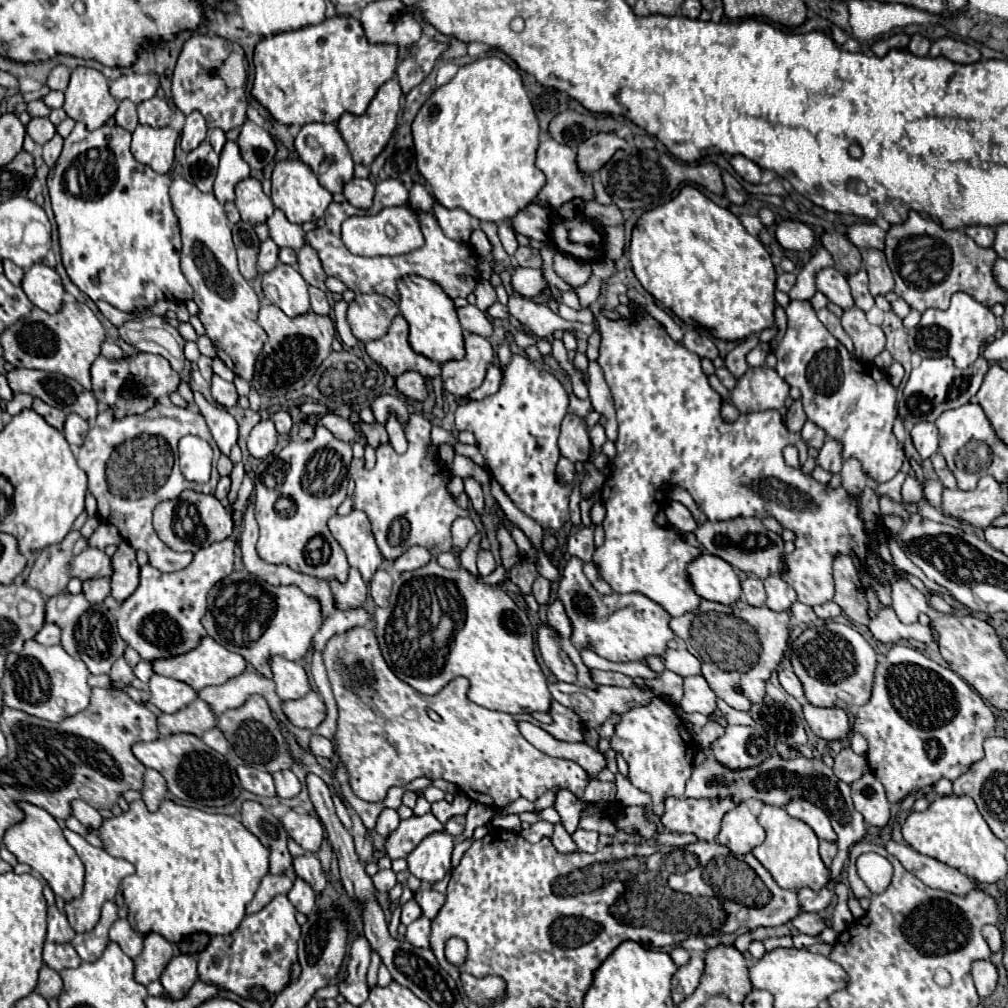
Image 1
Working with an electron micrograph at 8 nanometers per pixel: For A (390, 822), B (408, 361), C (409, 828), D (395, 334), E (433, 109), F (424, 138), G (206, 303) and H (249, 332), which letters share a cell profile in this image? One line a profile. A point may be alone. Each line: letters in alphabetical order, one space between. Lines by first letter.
A
B D
C
E F
G H

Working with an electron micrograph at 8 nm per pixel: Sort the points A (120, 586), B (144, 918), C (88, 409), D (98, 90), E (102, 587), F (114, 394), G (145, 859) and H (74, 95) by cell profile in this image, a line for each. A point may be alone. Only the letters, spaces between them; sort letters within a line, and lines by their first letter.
A
B G
C
D H
E
F

